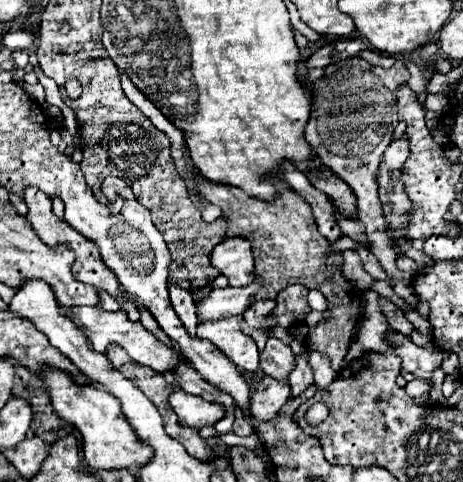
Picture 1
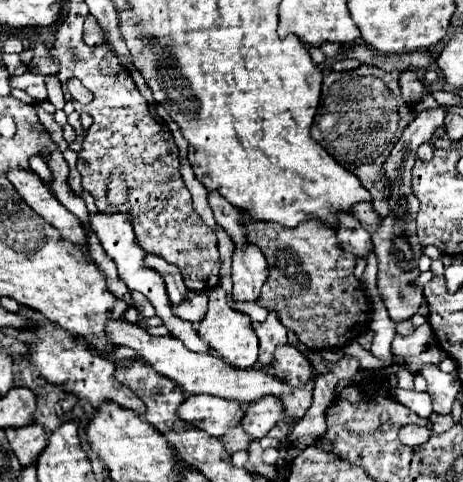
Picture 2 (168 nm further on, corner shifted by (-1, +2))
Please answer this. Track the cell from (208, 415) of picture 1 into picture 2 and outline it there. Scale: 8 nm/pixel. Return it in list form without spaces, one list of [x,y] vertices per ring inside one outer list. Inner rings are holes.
[[[199,394],[189,396],[177,410],[179,418],[205,430],[215,438],[223,438],[233,426],[237,426],[245,414],[243,404],[227,402],[217,396]]]

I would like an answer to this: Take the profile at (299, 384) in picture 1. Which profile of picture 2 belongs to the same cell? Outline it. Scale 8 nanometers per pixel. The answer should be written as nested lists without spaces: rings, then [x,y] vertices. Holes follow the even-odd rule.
[[[125,320],[107,322],[107,332],[109,332],[107,338],[111,342],[115,342],[117,346],[133,348],[149,366],[153,366],[159,374],[167,376],[169,380],[177,382],[177,386],[181,386],[181,390],[187,394],[211,394],[211,396],[219,396],[225,400],[237,400],[243,404],[257,402],[263,396],[275,396],[283,404],[285,422],[289,422],[293,426],[307,414],[307,410],[311,406],[311,396],[313,396],[313,384],[311,382],[305,384],[305,388],[285,386],[285,382],[277,380],[275,376],[271,376],[263,370],[233,368],[217,356],[191,352],[189,348],[185,348],[185,344],[181,340],[177,340],[173,336],[151,336],[143,328],[131,324],[131,322],[125,322]]]

